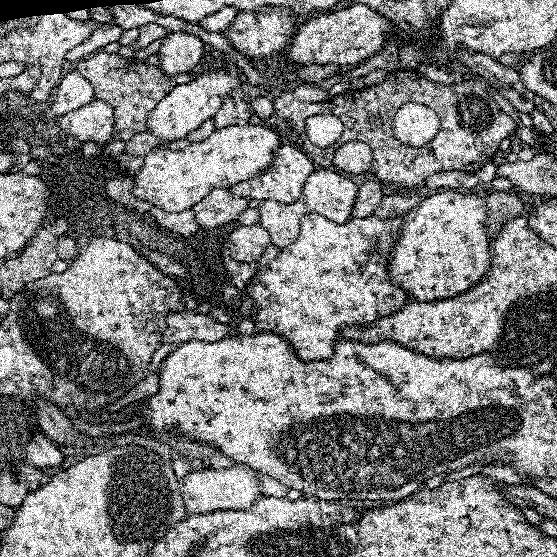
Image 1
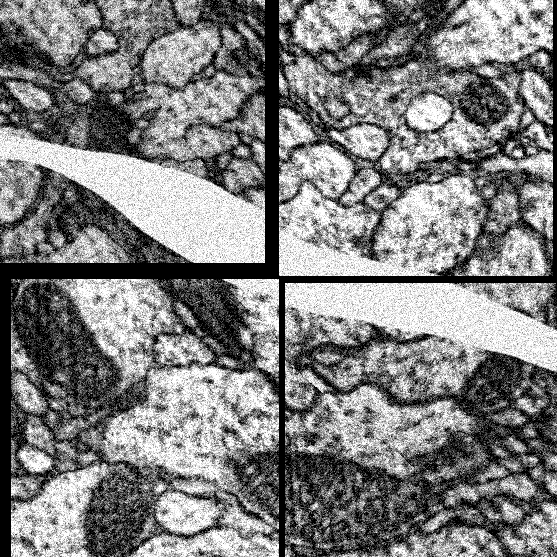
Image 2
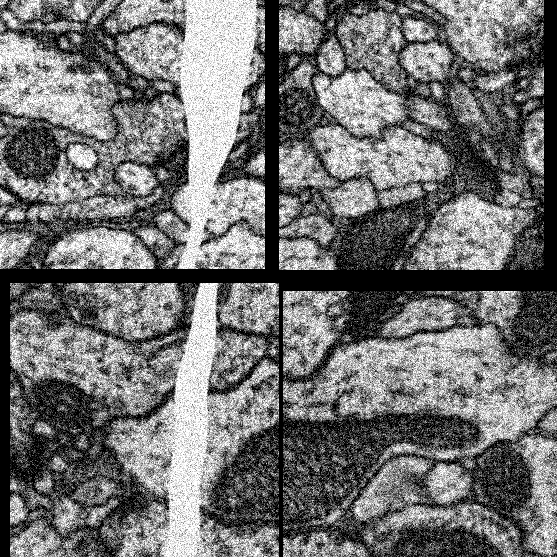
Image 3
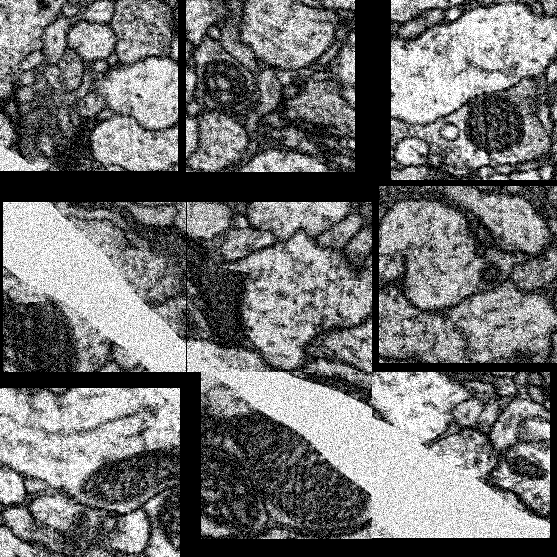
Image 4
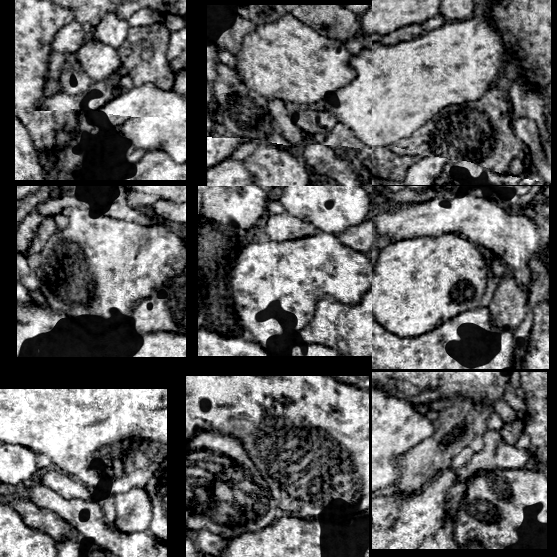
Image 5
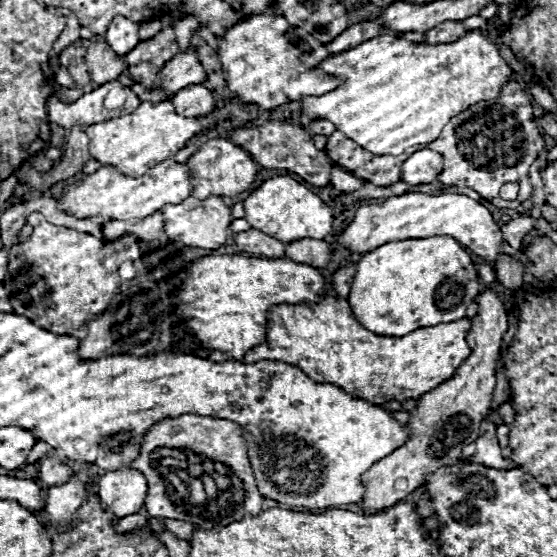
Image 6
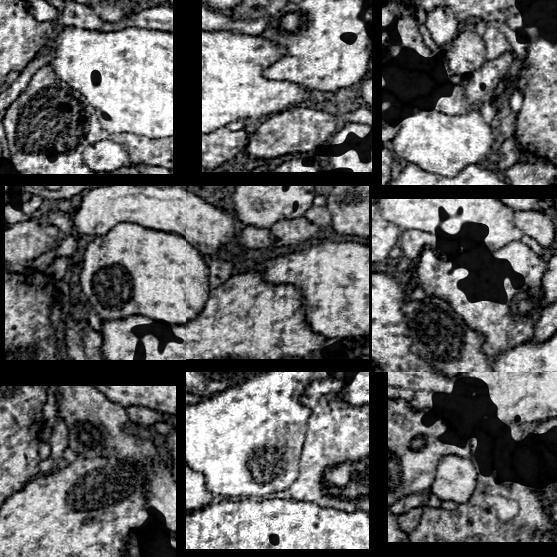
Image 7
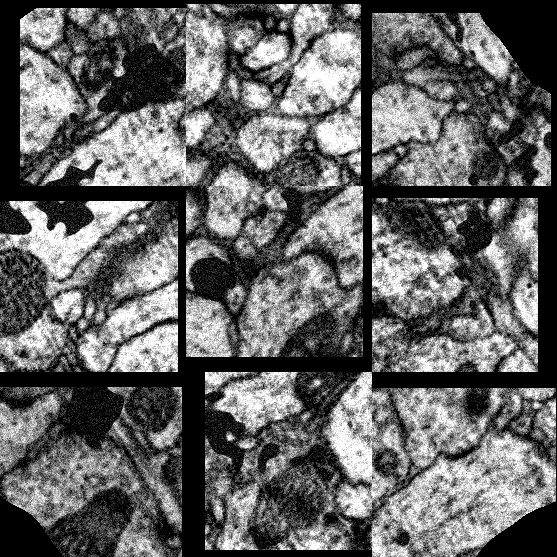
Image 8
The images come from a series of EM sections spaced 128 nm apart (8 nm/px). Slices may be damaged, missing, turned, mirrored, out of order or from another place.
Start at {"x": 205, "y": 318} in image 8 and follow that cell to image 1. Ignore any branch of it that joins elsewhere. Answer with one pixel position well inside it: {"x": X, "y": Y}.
{"x": 445, "y": 247}

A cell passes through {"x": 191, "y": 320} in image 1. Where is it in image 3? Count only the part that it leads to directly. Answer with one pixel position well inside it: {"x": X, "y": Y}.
{"x": 428, "y": 314}

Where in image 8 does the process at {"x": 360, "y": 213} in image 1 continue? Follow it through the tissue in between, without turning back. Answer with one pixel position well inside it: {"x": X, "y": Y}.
{"x": 242, "y": 248}

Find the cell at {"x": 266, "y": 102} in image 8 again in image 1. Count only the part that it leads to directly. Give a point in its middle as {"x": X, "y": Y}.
{"x": 181, "y": 52}

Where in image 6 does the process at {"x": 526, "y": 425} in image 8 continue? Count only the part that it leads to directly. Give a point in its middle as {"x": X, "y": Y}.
{"x": 178, "y": 551}

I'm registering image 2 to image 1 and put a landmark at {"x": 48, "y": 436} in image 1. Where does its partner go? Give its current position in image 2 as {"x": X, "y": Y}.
{"x": 41, "y": 435}

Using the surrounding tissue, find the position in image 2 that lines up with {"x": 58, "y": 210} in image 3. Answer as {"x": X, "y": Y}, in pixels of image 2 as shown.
{"x": 463, "y": 160}

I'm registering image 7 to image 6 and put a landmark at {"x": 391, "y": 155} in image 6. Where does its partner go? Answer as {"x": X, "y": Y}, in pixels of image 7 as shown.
{"x": 152, "y": 143}

